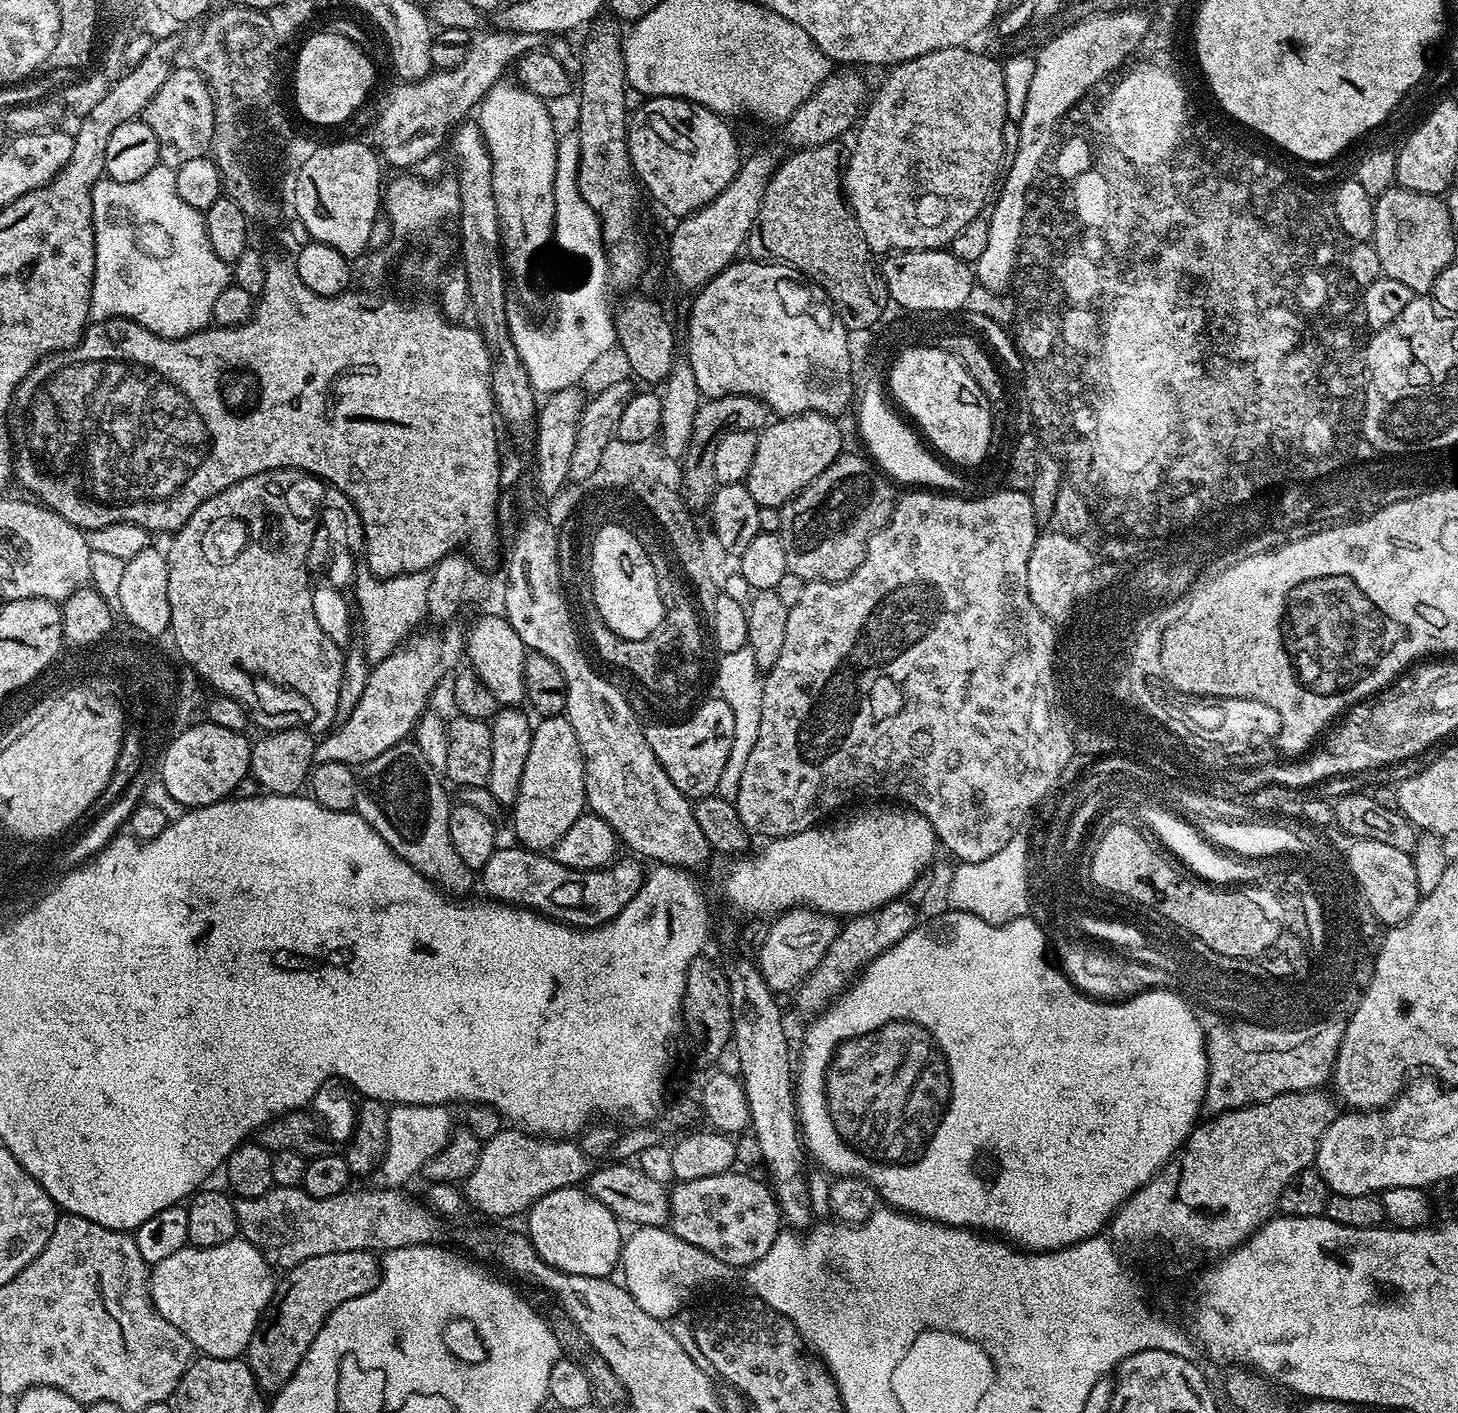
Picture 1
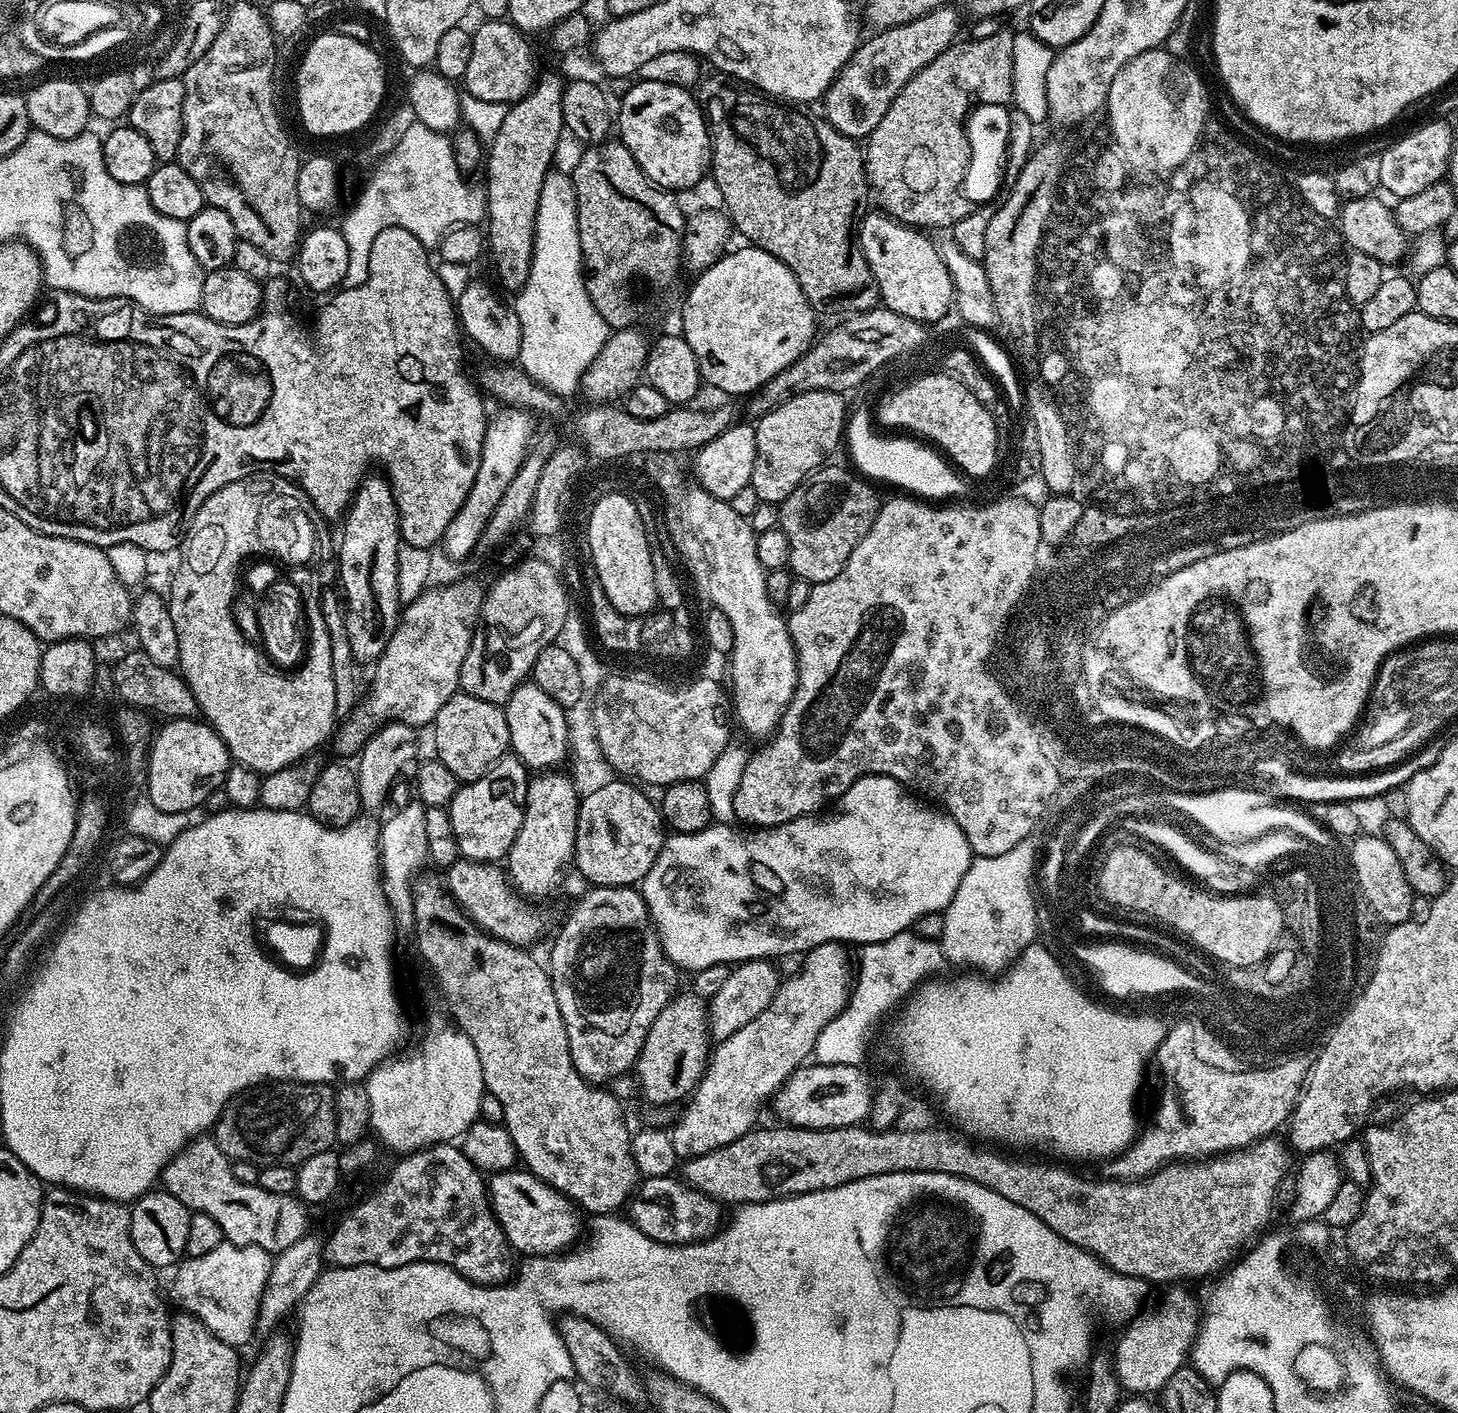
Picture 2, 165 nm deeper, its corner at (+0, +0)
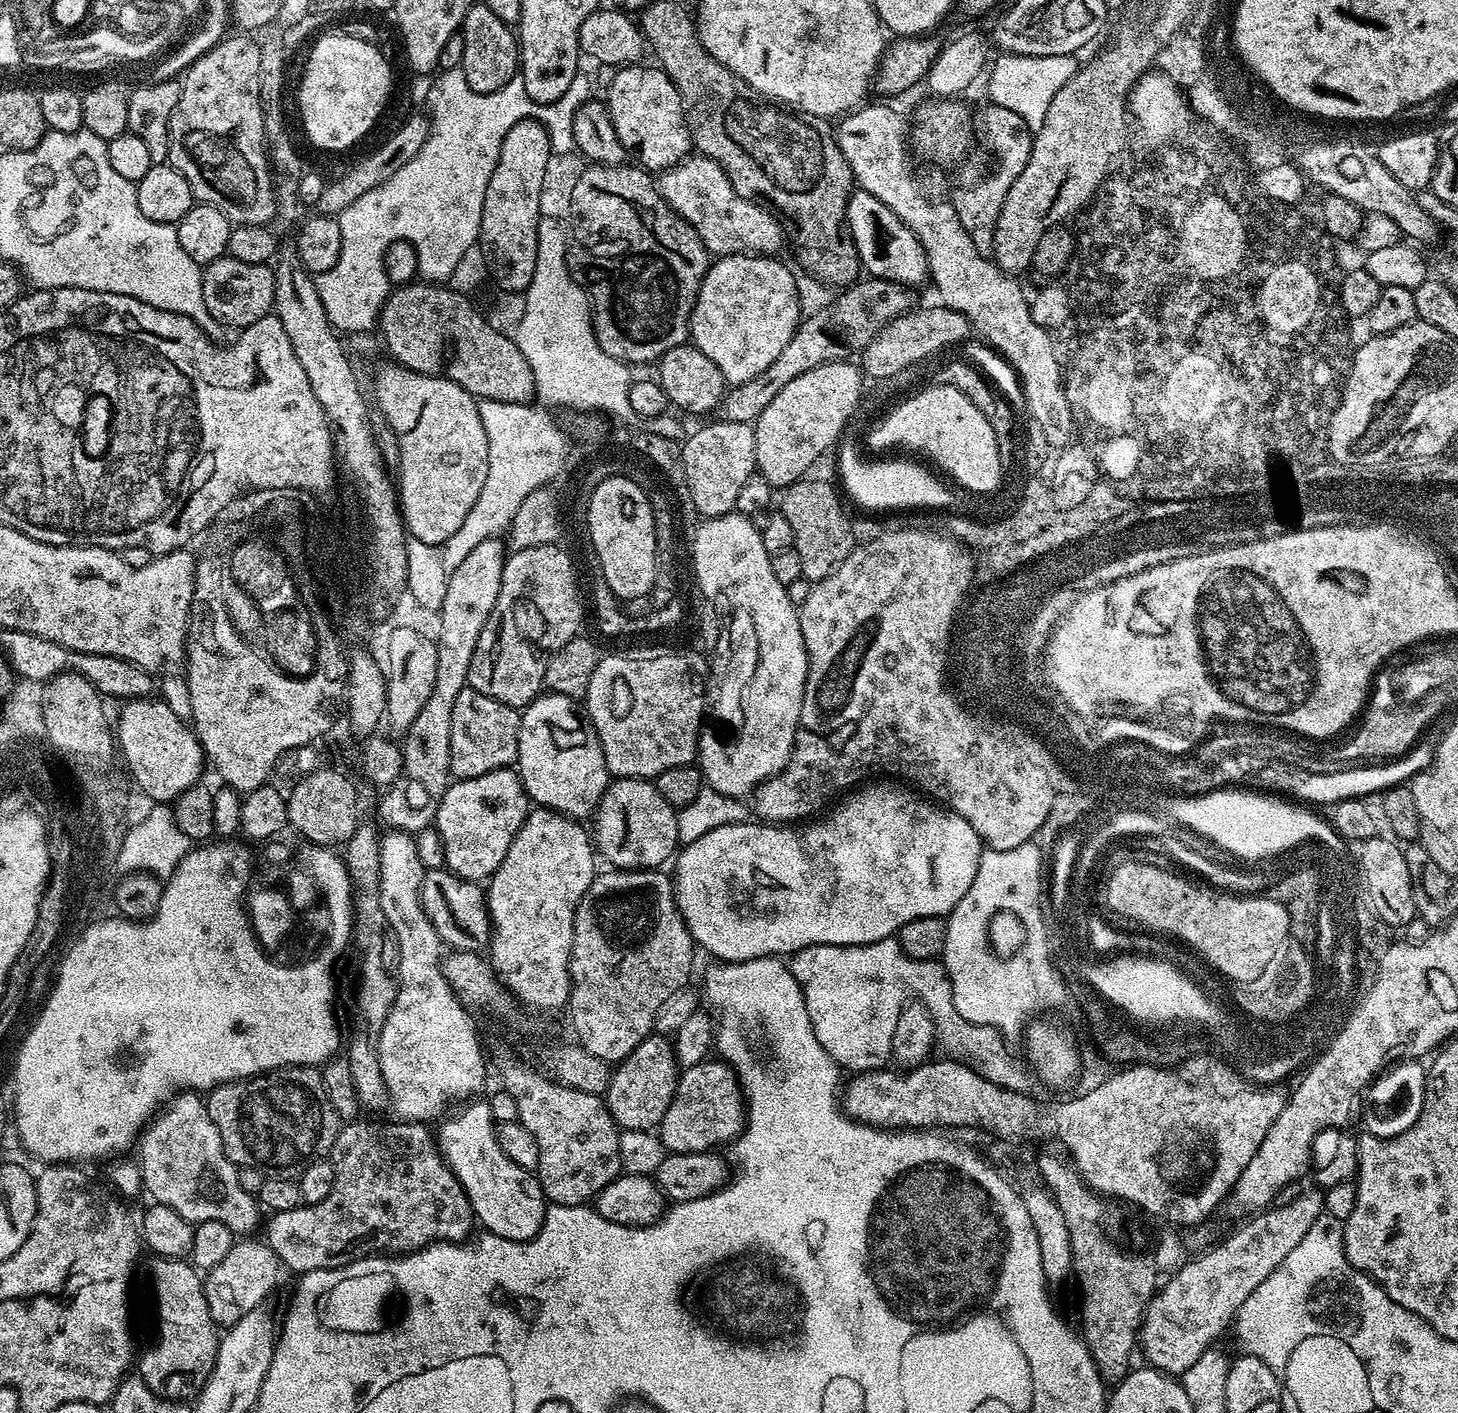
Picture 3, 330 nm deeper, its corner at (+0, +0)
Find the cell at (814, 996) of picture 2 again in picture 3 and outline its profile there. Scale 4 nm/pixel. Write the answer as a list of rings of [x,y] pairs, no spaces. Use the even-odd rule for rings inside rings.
[[[708,1058],[699,1064],[683,1069],[676,1081],[676,1096],[670,1102],[662,1118],[658,1135],[668,1152],[707,1152],[715,1149],[716,1144],[727,1140],[735,1141],[744,1131],[746,1123],[746,1101],[742,1095],[742,1085],[735,1072],[727,1064],[716,1058]]]

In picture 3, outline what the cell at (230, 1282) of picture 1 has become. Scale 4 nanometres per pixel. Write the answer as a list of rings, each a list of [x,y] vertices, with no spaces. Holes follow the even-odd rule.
[[[248,1240],[245,1244],[240,1244],[240,1242],[233,1243],[232,1249],[230,1250],[230,1254],[226,1254],[226,1258],[222,1258],[222,1262],[218,1262],[218,1266],[214,1266],[212,1271],[207,1273],[203,1277],[204,1282],[204,1297],[206,1298],[206,1306],[210,1306],[210,1314],[213,1318],[216,1319],[217,1325],[220,1326],[231,1326],[236,1324],[244,1315],[250,1313],[250,1311],[254,1310],[255,1307],[263,1305],[265,1303],[268,1291],[271,1290],[272,1287],[276,1284],[276,1268],[278,1269],[278,1261],[276,1259],[276,1255],[274,1254],[274,1250],[270,1250],[267,1246],[267,1243],[259,1242],[260,1244],[255,1244],[254,1241]]]

